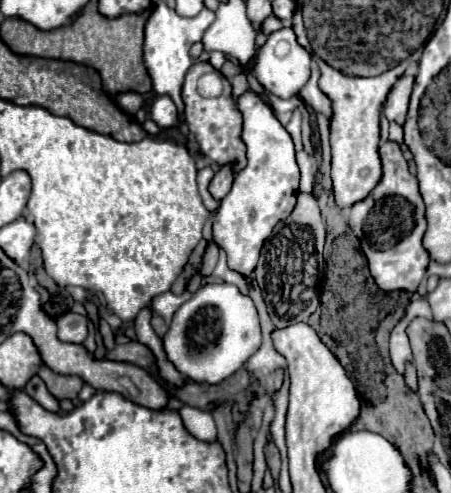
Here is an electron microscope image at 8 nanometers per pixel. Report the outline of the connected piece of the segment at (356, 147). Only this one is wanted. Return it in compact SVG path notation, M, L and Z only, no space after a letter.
M423 47L415 50L409 60L403 60L399 66L373 77L349 77L317 57L320 89L333 102L333 116L329 124L329 142L331 142L331 180L333 194L339 208L351 208L351 204L365 200L375 184L381 180L381 160L377 152L379 144L379 114L387 92L405 72L409 62L421 59Z

